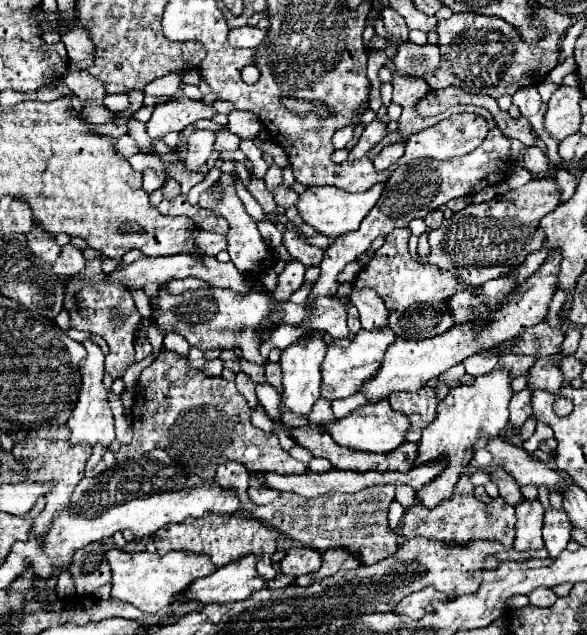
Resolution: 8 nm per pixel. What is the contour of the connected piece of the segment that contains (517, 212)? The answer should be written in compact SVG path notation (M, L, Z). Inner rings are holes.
M535 177L517 191L507 191L489 203L467 205L451 219L429 233L431 253L419 257L421 263L433 263L443 271L453 271L461 281L471 285L483 285L489 279L499 277L515 265L521 265L529 253L541 251L545 233L539 221L561 203L561 193L551 177Z

